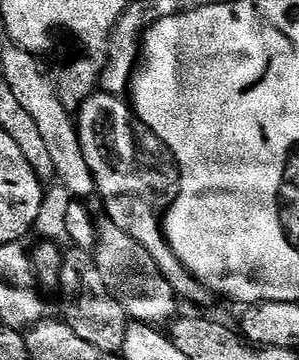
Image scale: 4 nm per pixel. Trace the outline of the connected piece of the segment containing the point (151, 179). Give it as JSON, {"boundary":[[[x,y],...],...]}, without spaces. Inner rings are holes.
{"boundary":[[[96,90],[90,96],[85,98],[85,102],[80,106],[77,113],[77,123],[79,125],[79,141],[81,142],[81,154],[85,154],[85,162],[89,162],[89,170],[93,174],[93,182],[97,189],[98,199],[103,199],[103,208],[105,211],[106,219],[112,220],[114,224],[121,230],[125,230],[125,234],[129,234],[129,238],[133,238],[136,242],[141,242],[141,246],[145,246],[145,250],[149,250],[149,255],[153,257],[153,262],[157,262],[157,270],[161,270],[161,274],[165,274],[165,278],[169,282],[169,286],[173,286],[176,297],[180,301],[188,300],[191,304],[207,304],[213,300],[212,293],[208,292],[207,287],[201,282],[197,282],[197,278],[193,278],[185,270],[185,266],[177,258],[177,254],[173,254],[173,250],[169,246],[167,237],[163,235],[163,221],[161,213],[168,207],[169,201],[174,197],[179,186],[179,170],[172,170],[171,164],[175,158],[172,156],[169,149],[159,141],[157,134],[153,134],[153,130],[149,130],[149,126],[145,126],[145,122],[137,119],[132,105],[126,99],[114,96],[102,90]]]}

